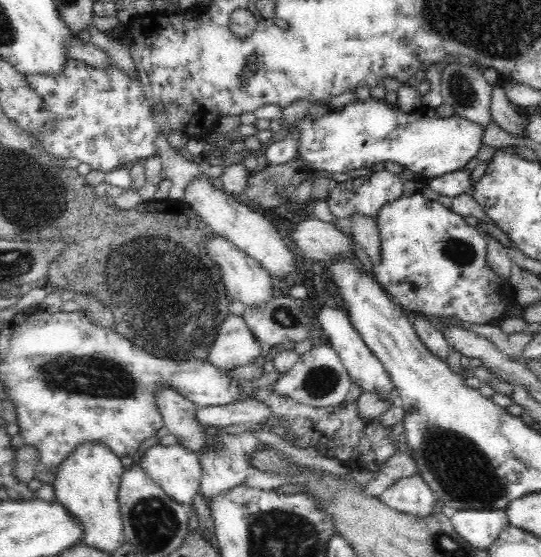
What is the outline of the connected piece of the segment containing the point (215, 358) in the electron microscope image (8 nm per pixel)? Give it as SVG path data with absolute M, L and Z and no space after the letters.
M227 316L215 346L208 352L207 360L219 369L239 368L253 364L266 347L261 344L242 316Z

